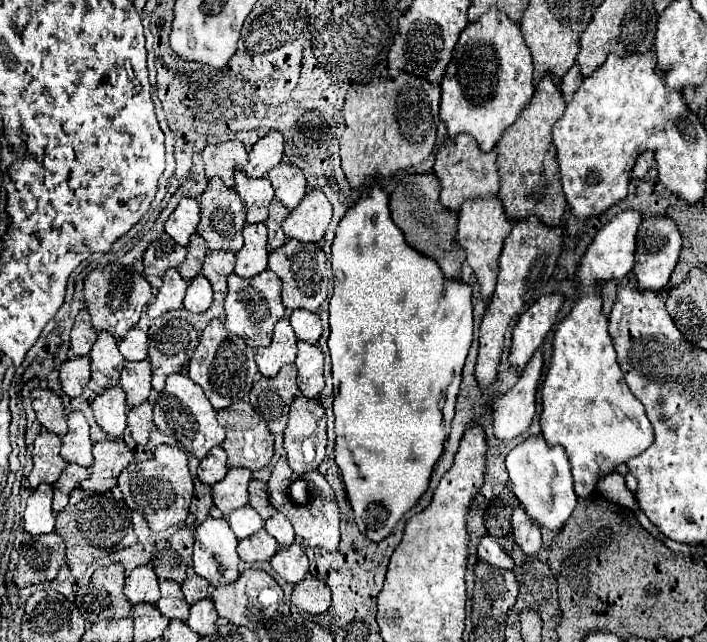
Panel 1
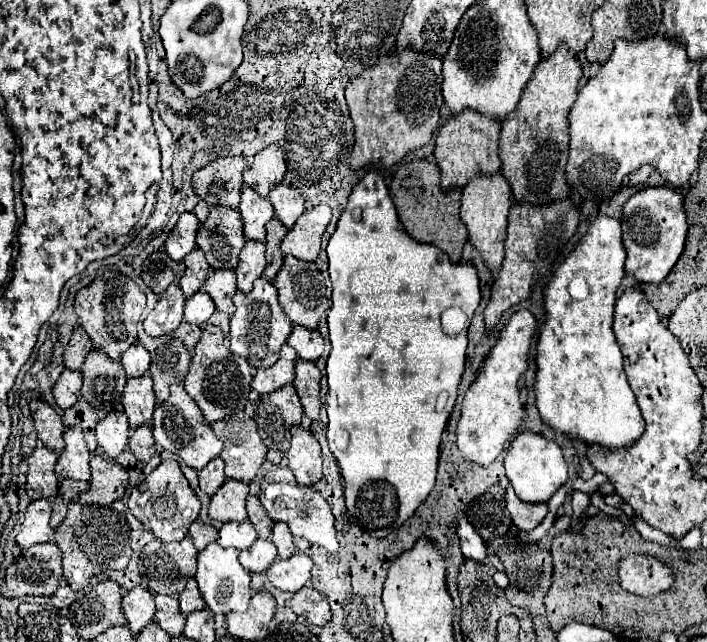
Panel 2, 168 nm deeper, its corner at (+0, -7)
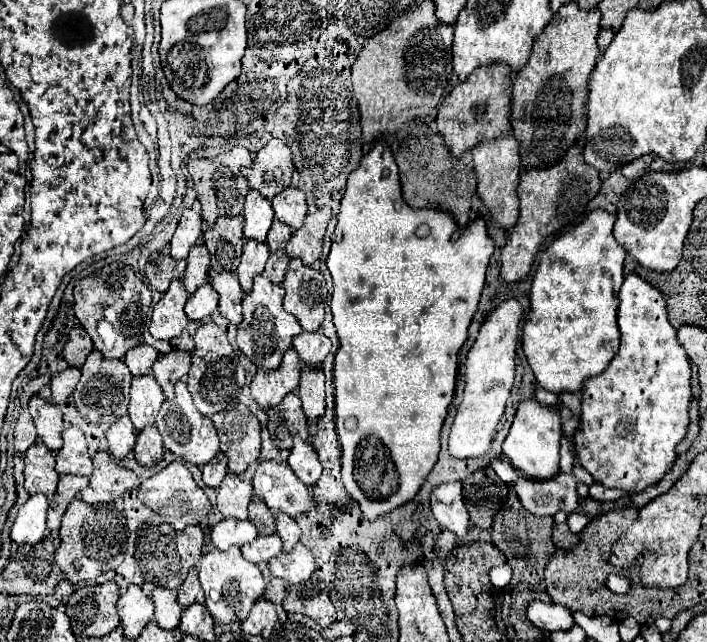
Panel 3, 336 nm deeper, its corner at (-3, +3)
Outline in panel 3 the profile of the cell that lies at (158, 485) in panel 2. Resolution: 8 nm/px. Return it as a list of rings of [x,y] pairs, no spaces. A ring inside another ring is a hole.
[[[173,462],[163,472],[147,478],[139,488],[139,500],[143,500],[147,506],[151,506],[155,510],[161,510],[163,520],[167,524],[171,524],[175,530],[183,530],[185,526],[191,526],[191,524],[201,524],[201,520],[211,510],[209,498],[197,486],[197,482],[193,480],[191,472],[187,470],[187,466],[183,462]]]

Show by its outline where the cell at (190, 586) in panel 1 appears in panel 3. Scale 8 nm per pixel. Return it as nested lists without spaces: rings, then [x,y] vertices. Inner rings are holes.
[[[195,568],[189,570],[185,582],[179,586],[179,590],[177,590],[177,602],[183,608],[187,608],[191,604],[203,604],[203,590],[201,590],[201,584],[199,584]]]

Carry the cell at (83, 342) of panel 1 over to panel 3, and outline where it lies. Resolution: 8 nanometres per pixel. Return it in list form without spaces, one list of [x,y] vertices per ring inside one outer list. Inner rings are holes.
[[[75,326],[69,332],[69,338],[67,338],[67,344],[63,350],[63,358],[69,366],[81,368],[91,350],[93,350],[93,340],[89,338],[89,334],[85,332],[83,326]]]

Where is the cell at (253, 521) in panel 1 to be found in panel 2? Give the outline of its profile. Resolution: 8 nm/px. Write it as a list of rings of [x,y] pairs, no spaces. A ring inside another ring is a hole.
[[[248,520],[224,522],[220,532],[218,532],[218,544],[224,548],[236,548],[236,550],[250,548],[256,538],[258,538],[258,534]]]

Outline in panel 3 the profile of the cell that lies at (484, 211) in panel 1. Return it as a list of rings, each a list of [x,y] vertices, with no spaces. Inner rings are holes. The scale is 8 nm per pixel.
[[[503,134],[501,138],[479,142],[473,150],[473,162],[475,162],[475,174],[477,174],[477,192],[485,206],[489,208],[493,220],[509,230],[515,226],[519,218],[519,198],[517,198],[517,186],[519,186],[519,142],[513,138],[513,134]]]

